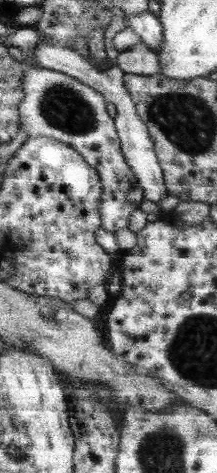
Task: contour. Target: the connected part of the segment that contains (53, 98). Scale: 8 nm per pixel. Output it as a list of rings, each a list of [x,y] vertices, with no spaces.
[[[26,67],[23,91],[26,98],[21,106],[20,129],[29,137],[49,136],[78,151],[87,163],[98,170],[104,184],[102,229],[114,233],[128,229],[131,216],[141,208],[146,195],[124,156],[122,140],[115,127],[116,118],[111,118],[107,112],[106,96],[79,82],[79,79],[41,67]]]

